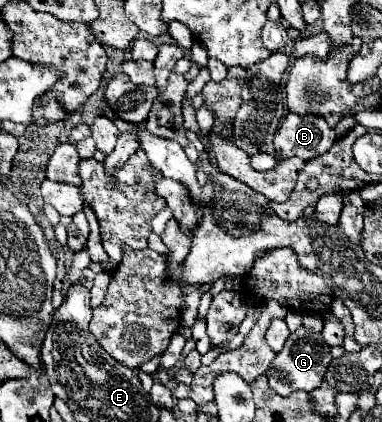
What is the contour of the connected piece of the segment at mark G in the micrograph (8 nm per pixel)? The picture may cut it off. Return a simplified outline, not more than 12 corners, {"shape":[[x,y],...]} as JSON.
{"shape":[[309,329],[289,335],[265,375],[279,395],[323,383],[331,353]]}

